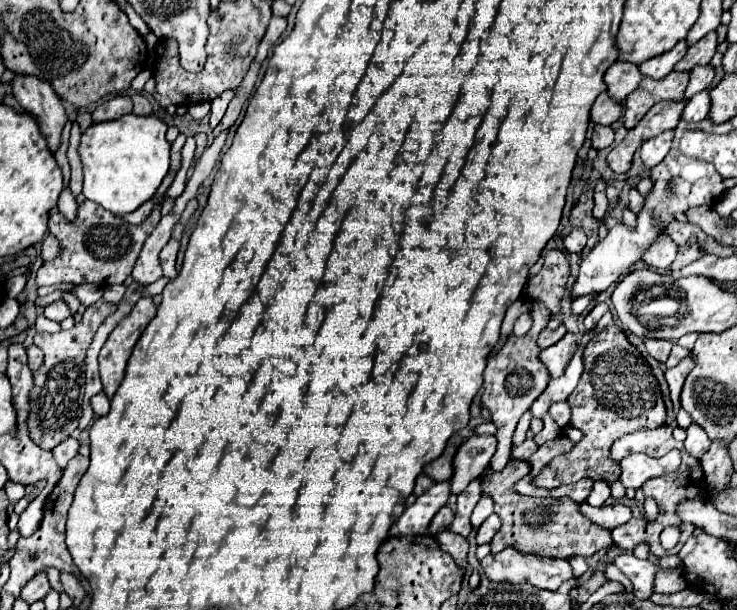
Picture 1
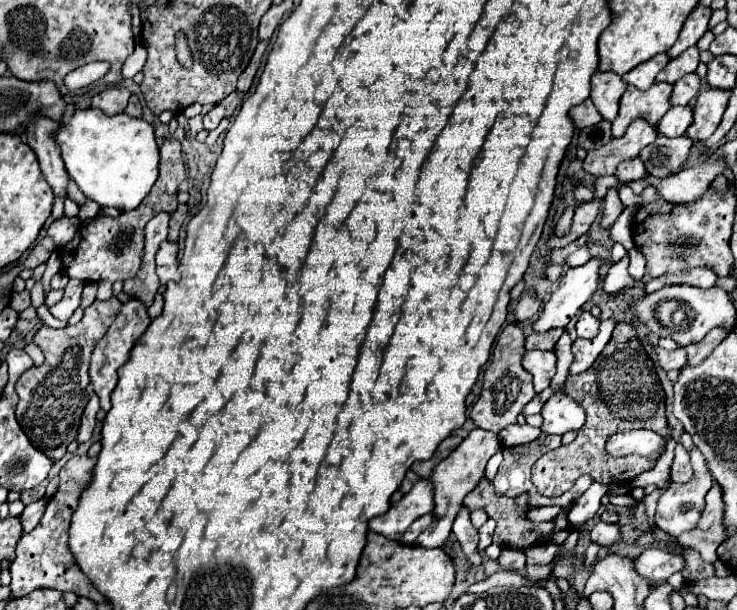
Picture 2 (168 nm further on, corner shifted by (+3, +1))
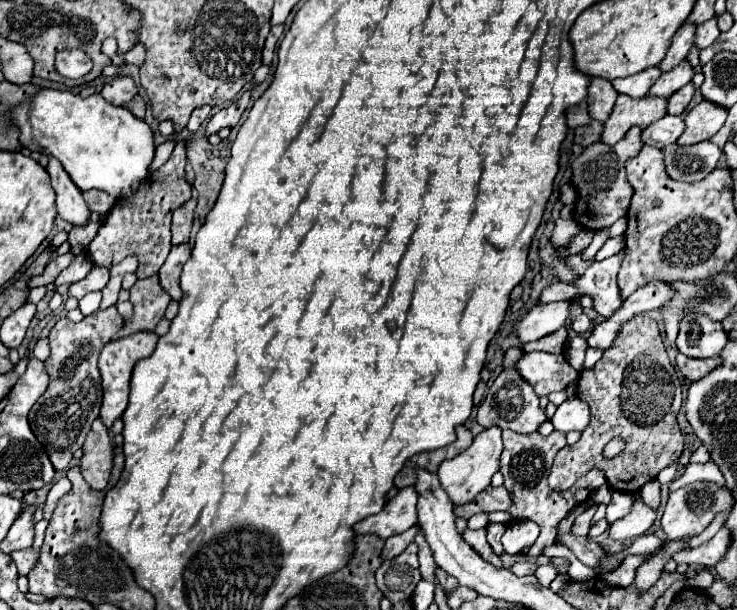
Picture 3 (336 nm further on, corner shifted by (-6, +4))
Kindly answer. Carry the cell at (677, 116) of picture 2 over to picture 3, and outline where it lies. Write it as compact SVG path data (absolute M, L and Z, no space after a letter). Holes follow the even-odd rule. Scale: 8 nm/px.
M663 116L661 120L653 122L651 126L647 126L643 130L641 142L649 144L649 146L665 148L665 146L677 142L683 128L685 128L685 122L683 122L681 116Z

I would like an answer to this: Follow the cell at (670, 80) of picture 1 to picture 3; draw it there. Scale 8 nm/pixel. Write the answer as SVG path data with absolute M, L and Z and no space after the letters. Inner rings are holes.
M617 96L611 116L603 124L601 142L615 144L619 142L631 126L647 128L651 122L659 120L667 112L665 98L645 96L643 100L633 100L629 96Z

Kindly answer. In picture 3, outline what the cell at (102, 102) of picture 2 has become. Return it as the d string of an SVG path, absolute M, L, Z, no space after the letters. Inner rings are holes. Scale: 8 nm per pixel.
M117 76L111 82L107 82L101 90L101 96L115 106L127 104L135 94L137 94L137 86L131 76Z

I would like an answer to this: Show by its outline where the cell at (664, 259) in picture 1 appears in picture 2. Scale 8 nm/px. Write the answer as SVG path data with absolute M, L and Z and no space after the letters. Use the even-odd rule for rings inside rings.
M630 249L630 277L634 279L642 279L644 275L644 255L640 255L640 251Z

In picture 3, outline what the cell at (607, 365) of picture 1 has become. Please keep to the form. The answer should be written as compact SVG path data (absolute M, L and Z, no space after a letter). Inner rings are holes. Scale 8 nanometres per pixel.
M639 314L619 326L617 338L603 352L603 358L591 370L581 372L577 398L589 404L591 420L579 442L565 446L555 456L549 474L553 490L565 492L589 470L601 468L613 490L633 494L681 456L685 438L675 420L681 408L681 382L669 362L657 322L651 316ZM615 436L625 440L625 448L619 456L607 460L601 450Z

